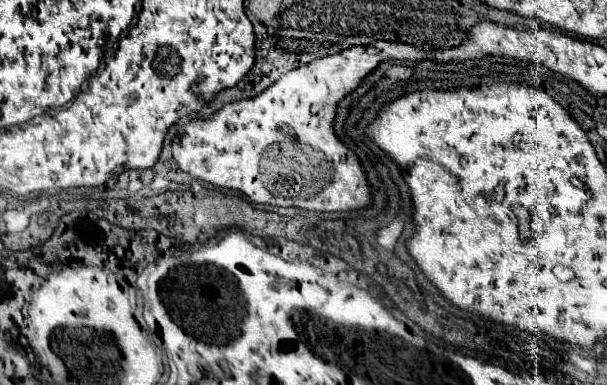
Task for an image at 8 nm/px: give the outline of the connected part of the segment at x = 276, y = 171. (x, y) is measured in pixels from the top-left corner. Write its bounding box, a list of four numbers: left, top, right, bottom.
[171,41,431,211]

